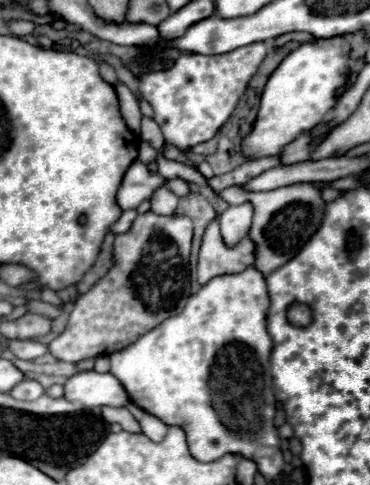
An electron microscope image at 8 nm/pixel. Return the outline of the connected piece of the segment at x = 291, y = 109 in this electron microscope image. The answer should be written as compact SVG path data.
M344 36L318 38L316 42L298 44L298 48L292 50L270 74L260 96L260 108L252 124L252 132L248 132L248 136L244 136L240 142L240 154L246 160L278 156L284 146L288 146L300 134L310 132L334 112L340 100L336 92L348 84L348 78L350 66Z

